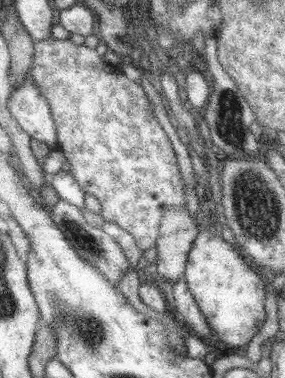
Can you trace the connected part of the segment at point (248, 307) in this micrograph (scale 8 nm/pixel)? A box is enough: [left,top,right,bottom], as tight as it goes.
[184,227,268,350]

